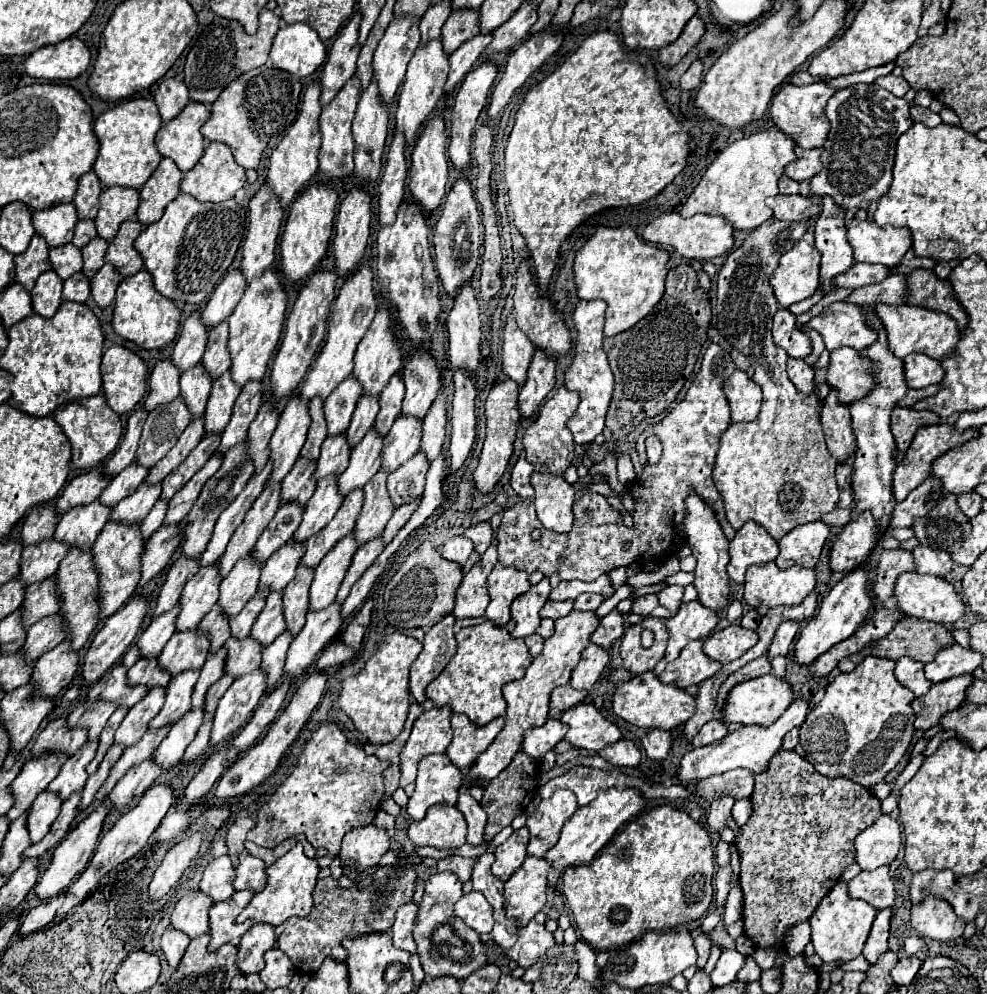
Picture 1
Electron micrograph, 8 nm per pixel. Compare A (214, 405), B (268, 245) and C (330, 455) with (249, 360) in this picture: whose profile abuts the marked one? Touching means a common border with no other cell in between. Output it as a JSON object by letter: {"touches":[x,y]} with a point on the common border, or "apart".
{"A":{"touches":[233,381]},"B":{"touches":[262,274]},"C":"apart"}

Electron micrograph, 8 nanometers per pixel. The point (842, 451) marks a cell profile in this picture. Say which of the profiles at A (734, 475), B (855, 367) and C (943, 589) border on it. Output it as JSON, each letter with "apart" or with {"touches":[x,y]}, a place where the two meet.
{"A":{"touches":[824,437]},"B":{"touches":[837,397]},"C":"apart"}

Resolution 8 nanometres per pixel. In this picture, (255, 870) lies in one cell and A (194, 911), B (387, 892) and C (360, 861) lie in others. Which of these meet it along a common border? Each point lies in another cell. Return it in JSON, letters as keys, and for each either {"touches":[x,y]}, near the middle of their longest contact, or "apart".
{"A":"apart","B":"apart","C":"apart"}

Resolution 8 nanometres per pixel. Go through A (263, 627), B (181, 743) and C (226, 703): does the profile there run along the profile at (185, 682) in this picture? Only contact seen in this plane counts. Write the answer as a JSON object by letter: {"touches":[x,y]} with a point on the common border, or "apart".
{"A":"apart","B":{"touches":[180,718]},"C":"apart"}

